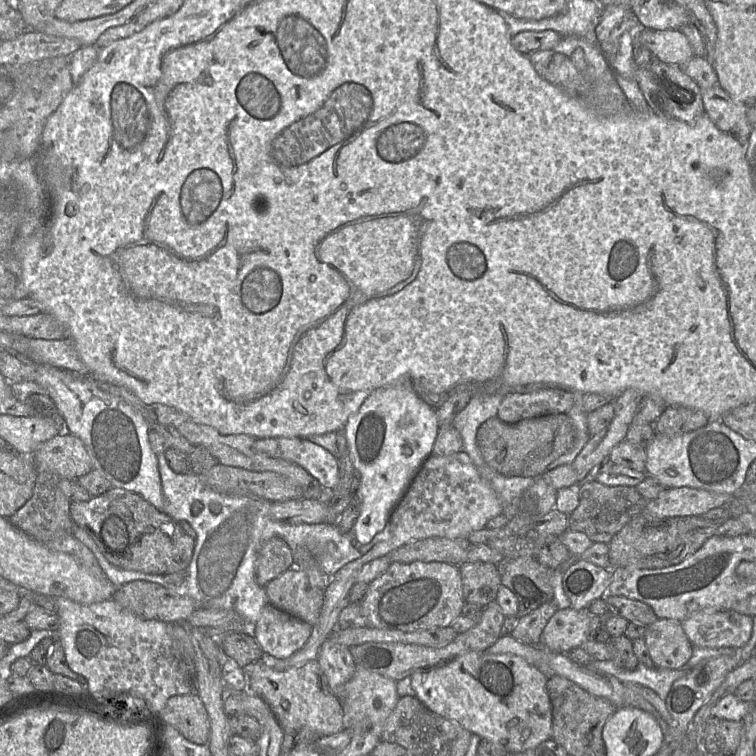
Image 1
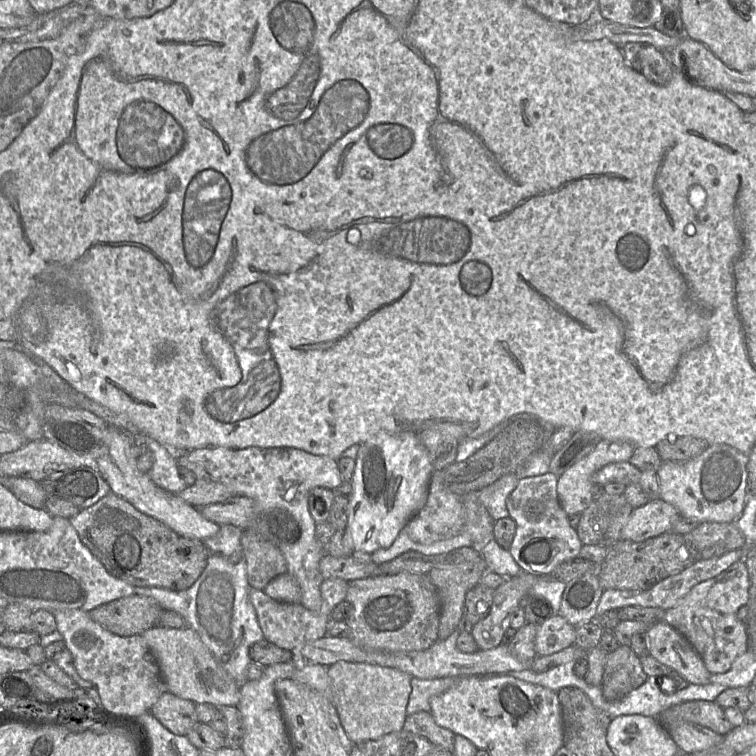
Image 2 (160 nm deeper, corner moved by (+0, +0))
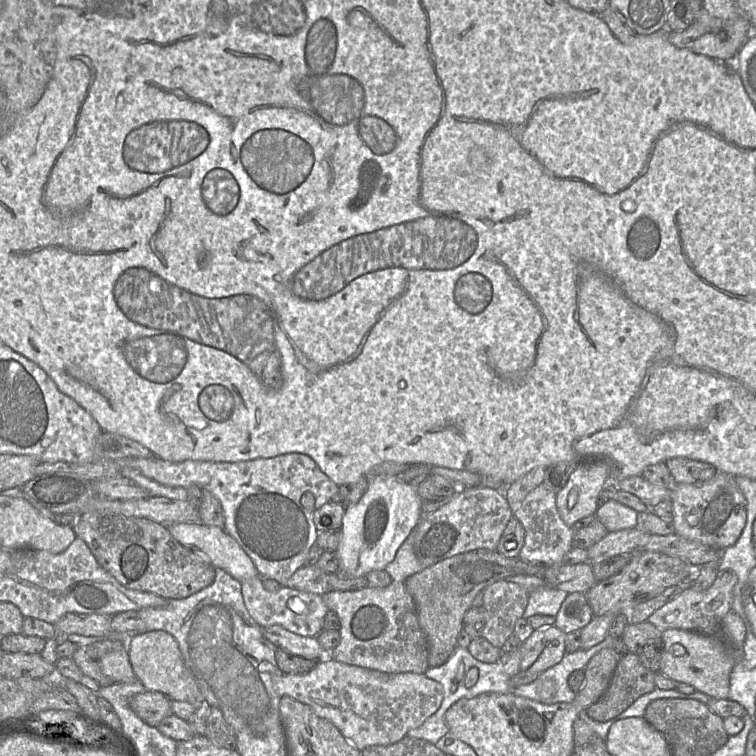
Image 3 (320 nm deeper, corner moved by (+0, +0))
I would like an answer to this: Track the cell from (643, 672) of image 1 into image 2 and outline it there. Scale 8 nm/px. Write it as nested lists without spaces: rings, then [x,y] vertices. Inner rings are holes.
[[[648,676],[640,687],[618,700],[619,702],[602,706],[602,711],[611,719],[635,714],[656,718],[663,710],[683,702],[715,701],[727,689],[726,686],[714,682],[706,685],[688,684],[683,689],[676,689],[663,684],[661,679]]]

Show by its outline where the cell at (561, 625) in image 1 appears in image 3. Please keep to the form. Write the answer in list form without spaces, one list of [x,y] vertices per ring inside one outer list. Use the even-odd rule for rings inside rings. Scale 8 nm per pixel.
[[[555,625],[536,629],[521,644],[520,671],[543,673],[558,664],[566,654],[566,634]]]

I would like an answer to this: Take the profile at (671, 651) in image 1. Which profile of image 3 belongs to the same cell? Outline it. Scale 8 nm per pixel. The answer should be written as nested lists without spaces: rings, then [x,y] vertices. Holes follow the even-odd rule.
[[[732,610],[723,618],[720,633],[716,636],[683,629],[664,630],[662,631],[660,672],[673,680],[692,685],[712,699],[728,699],[730,675],[737,659],[742,659],[745,638],[744,622]]]

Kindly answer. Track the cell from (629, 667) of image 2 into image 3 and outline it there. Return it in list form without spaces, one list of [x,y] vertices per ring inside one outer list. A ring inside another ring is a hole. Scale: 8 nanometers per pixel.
[[[628,651],[621,655],[604,695],[586,713],[598,722],[606,722],[655,688],[654,672],[642,664],[637,654]]]

